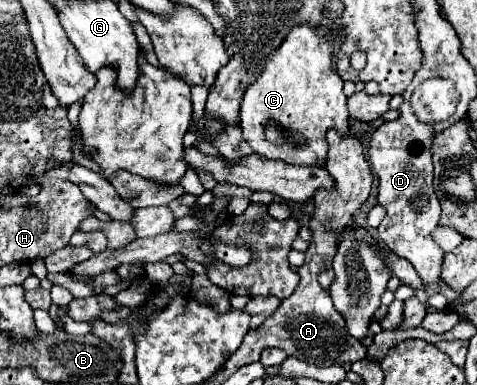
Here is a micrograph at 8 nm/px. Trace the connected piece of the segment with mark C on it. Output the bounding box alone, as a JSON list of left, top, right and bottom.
[240,25,348,167]

